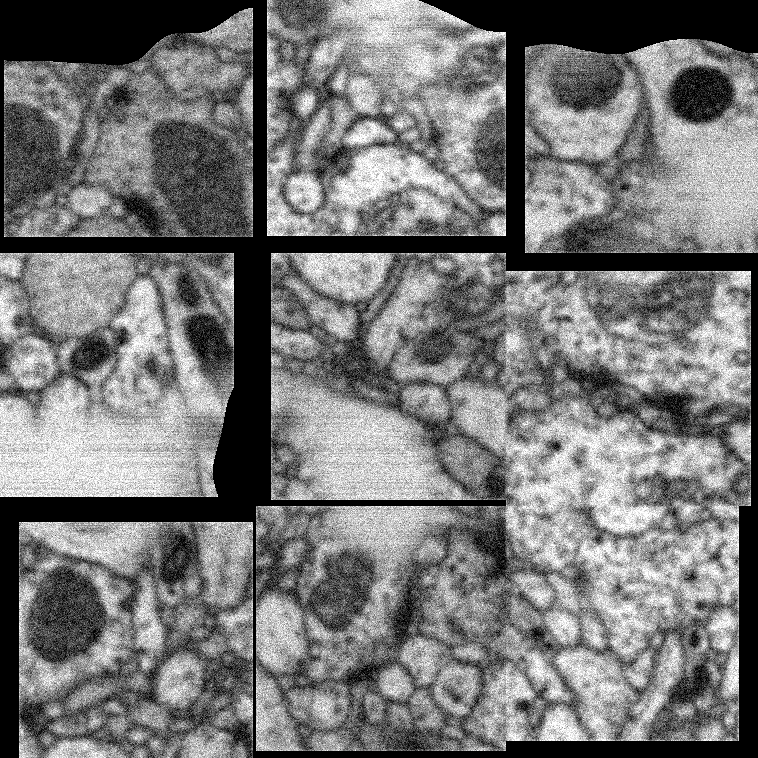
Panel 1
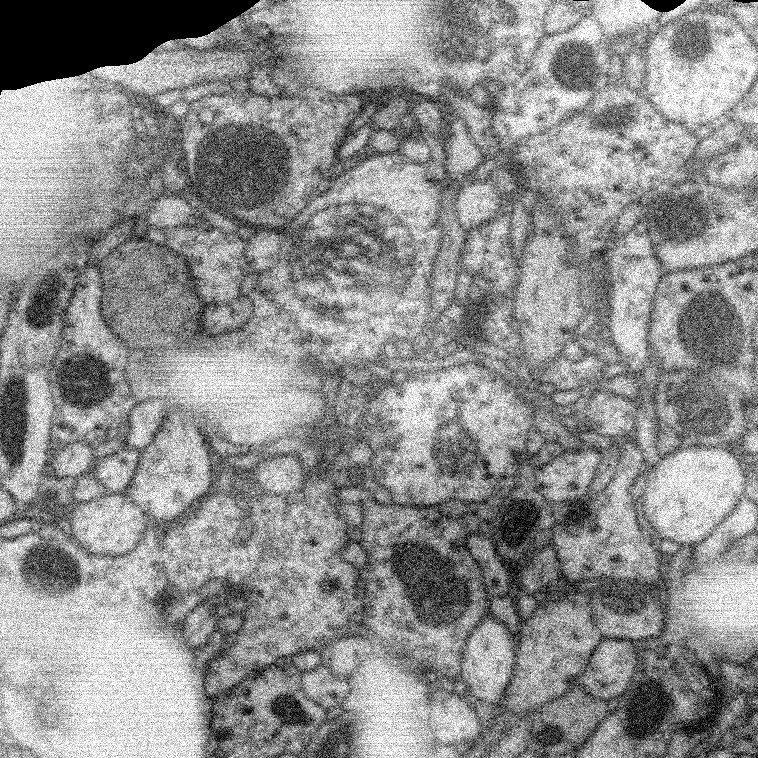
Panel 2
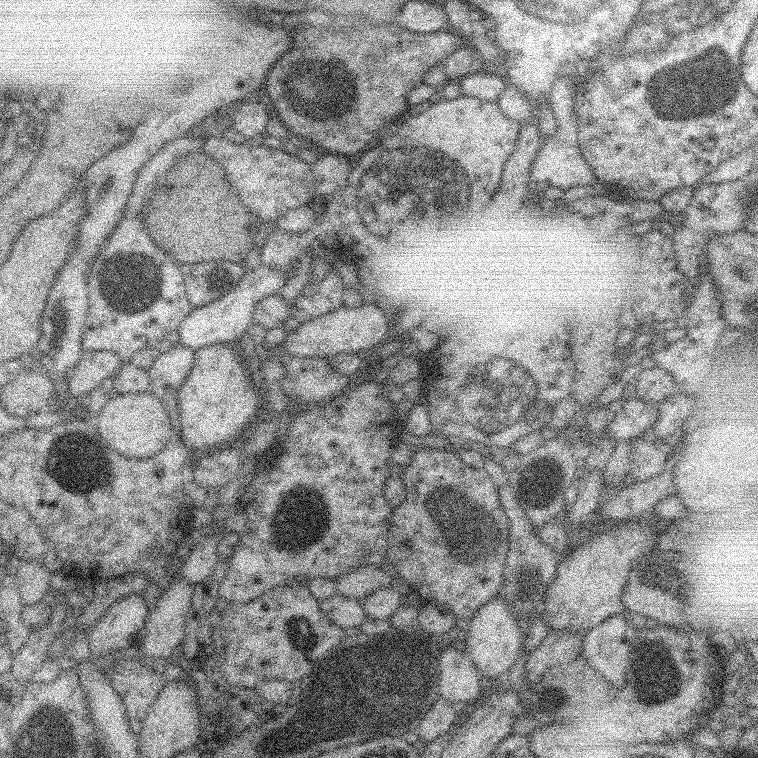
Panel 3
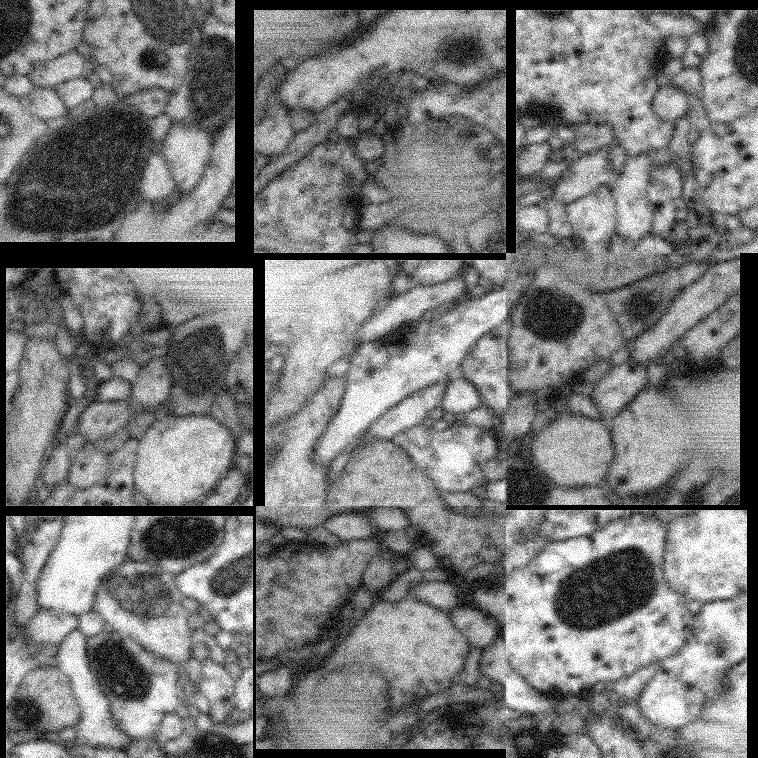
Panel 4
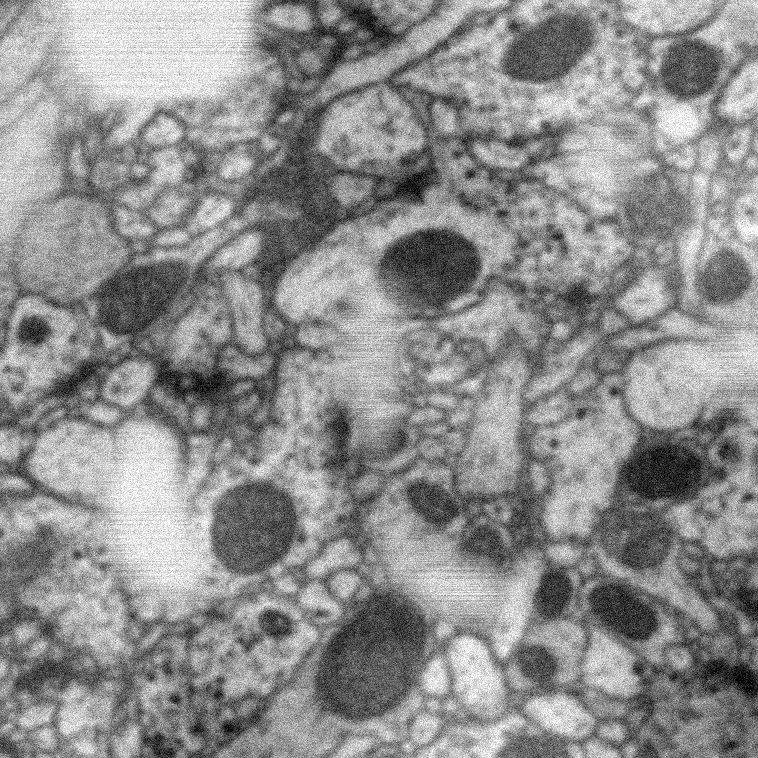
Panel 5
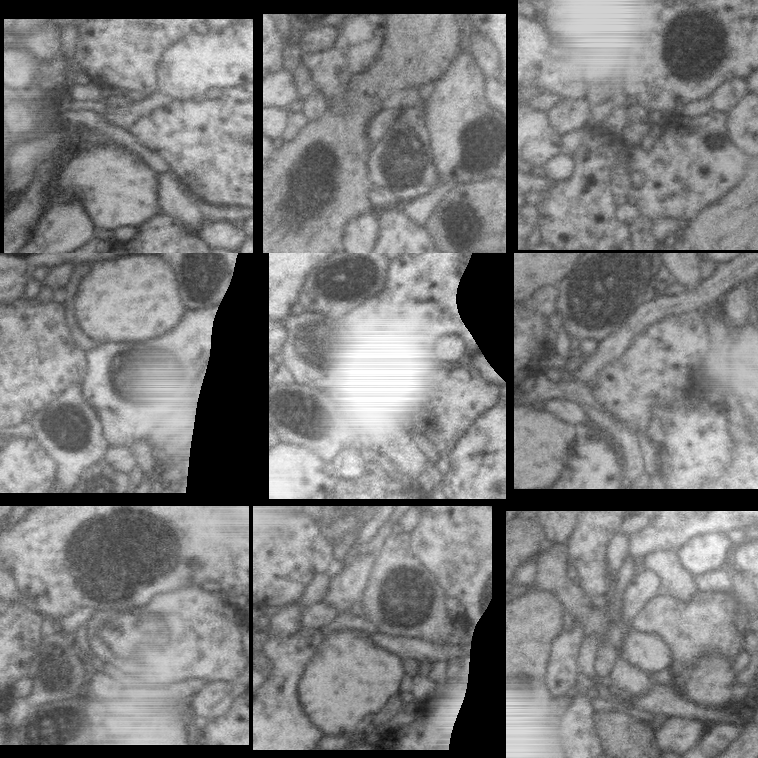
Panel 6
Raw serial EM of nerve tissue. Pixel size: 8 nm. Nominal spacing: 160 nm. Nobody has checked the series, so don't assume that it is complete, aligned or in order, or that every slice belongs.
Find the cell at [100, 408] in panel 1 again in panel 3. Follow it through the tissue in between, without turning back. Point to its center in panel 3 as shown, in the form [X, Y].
[225, 320]

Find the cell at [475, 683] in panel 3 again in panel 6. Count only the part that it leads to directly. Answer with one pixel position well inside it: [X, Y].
[361, 233]

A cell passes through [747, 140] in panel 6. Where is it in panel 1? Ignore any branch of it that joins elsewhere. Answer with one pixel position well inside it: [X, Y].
[457, 686]

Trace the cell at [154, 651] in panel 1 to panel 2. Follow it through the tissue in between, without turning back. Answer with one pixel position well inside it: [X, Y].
[634, 271]

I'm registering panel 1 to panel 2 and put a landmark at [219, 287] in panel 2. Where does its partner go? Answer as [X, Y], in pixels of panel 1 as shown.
[12, 281]

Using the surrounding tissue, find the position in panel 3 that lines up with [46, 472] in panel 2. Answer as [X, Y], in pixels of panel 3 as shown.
[83, 364]

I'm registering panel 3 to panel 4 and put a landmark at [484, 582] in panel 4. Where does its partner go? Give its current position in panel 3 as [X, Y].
[554, 87]

